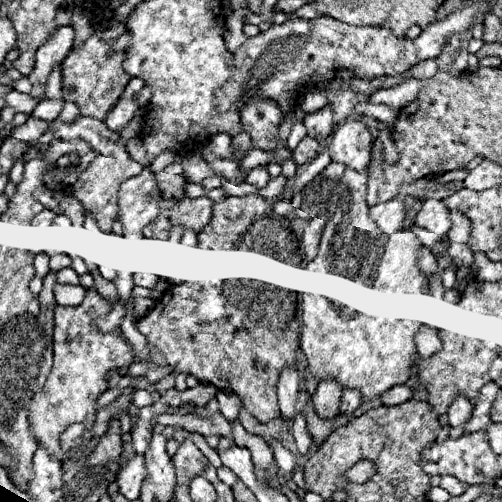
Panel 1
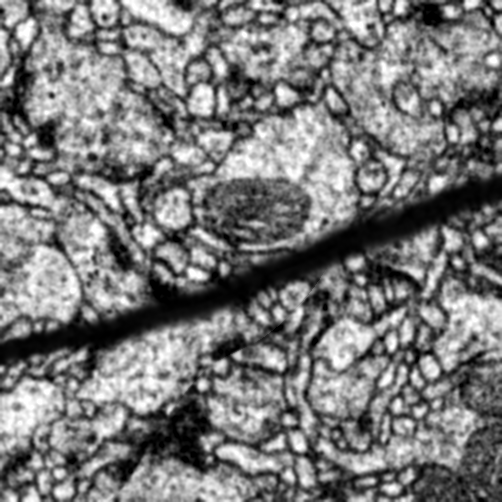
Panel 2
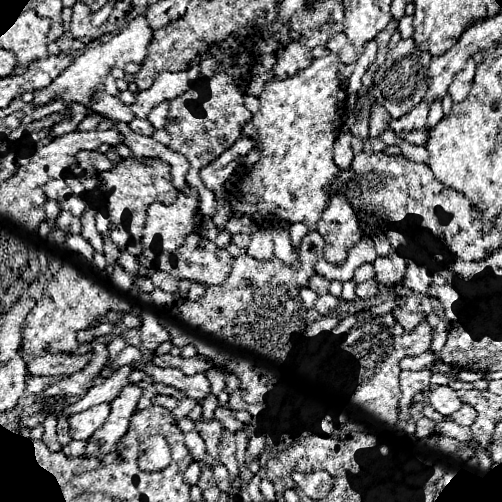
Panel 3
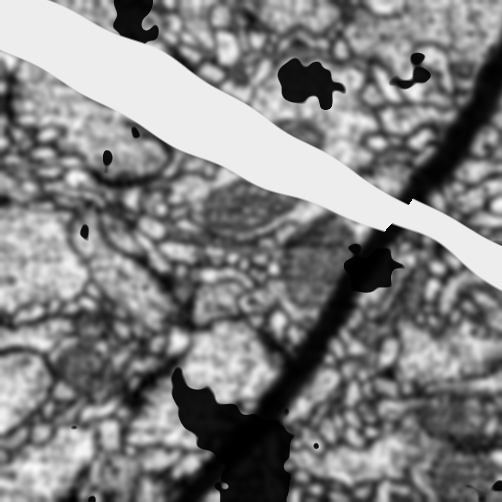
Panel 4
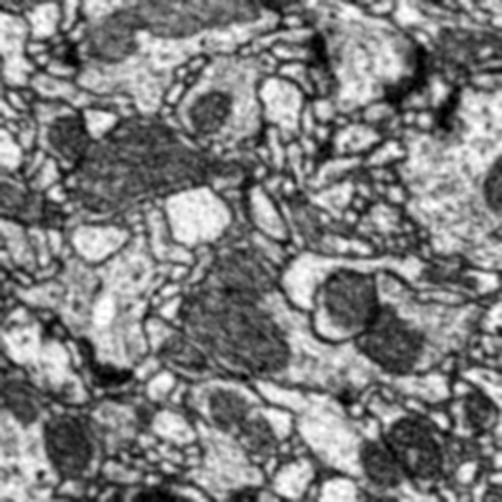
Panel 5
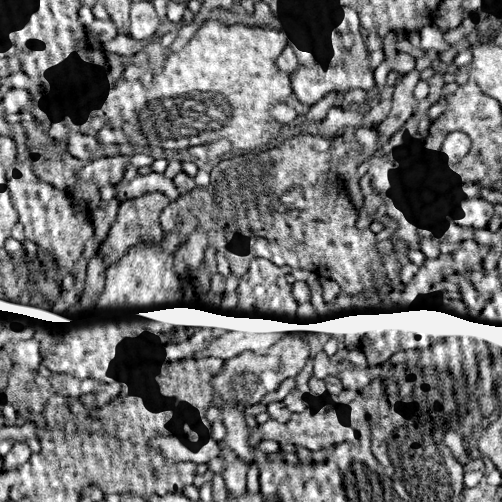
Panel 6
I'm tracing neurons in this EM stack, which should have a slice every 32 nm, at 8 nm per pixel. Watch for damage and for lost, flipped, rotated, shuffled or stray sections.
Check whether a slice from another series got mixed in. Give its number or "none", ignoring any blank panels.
5

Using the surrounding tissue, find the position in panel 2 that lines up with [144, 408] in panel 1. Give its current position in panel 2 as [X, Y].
[485, 233]

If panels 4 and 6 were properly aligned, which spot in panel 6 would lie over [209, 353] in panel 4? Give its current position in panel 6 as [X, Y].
[123, 295]

